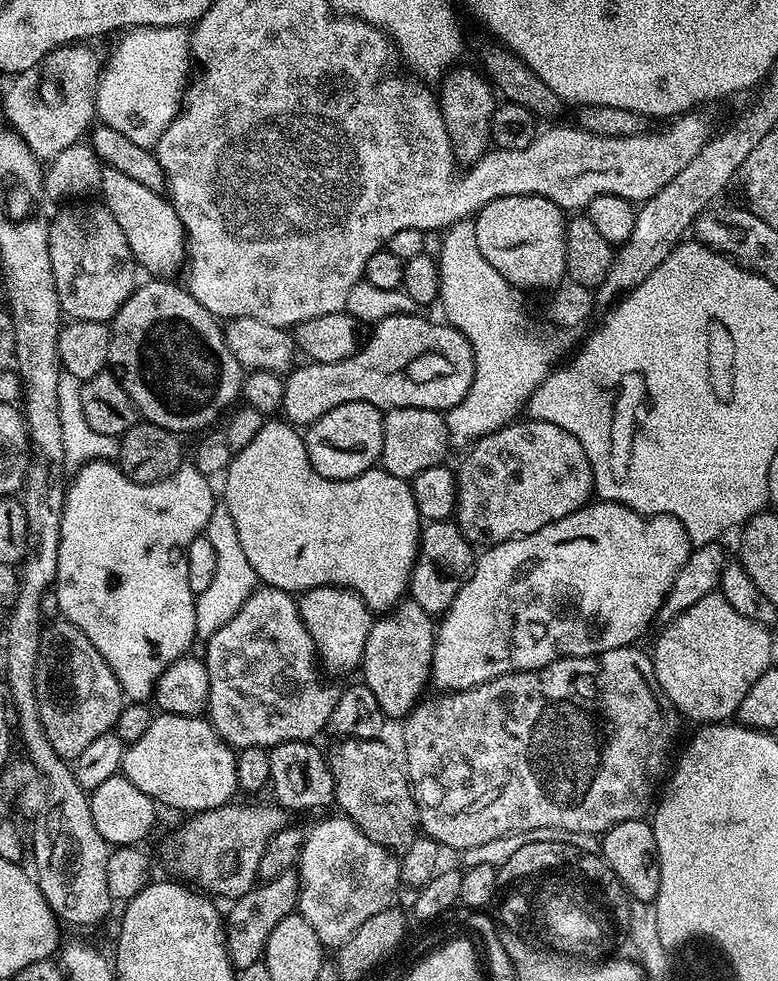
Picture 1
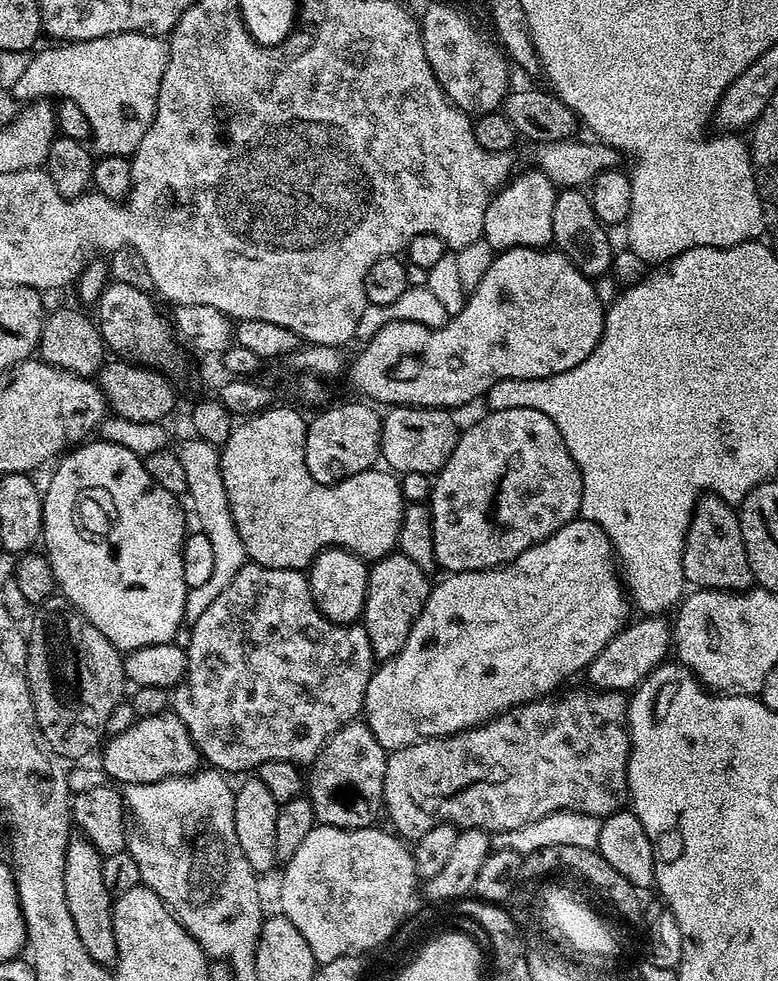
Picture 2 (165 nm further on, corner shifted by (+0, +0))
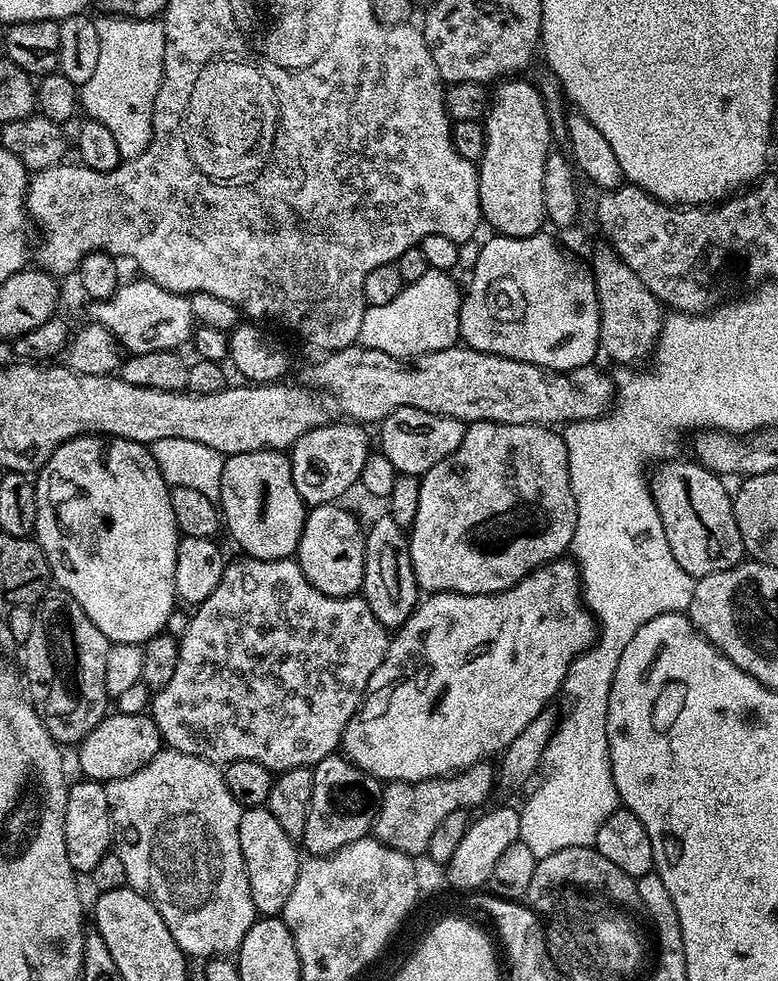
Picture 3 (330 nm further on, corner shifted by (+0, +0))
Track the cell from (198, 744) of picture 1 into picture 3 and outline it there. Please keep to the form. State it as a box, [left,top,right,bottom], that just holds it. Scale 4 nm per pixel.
[76,711,162,782]

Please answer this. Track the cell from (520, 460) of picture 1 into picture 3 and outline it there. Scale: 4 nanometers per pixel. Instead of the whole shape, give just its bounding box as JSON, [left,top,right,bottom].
[408,423,577,594]

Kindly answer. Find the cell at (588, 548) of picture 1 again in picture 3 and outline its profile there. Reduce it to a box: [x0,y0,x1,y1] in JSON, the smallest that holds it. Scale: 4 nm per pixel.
[342,558,598,784]

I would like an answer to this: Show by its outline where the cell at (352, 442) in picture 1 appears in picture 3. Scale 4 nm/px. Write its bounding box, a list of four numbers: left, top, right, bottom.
[290,422,370,505]

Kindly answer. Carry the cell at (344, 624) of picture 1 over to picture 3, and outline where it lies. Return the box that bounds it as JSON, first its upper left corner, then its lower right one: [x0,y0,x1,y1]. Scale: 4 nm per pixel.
[295,503,365,598]

